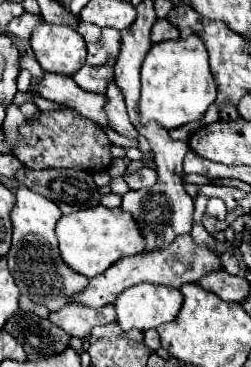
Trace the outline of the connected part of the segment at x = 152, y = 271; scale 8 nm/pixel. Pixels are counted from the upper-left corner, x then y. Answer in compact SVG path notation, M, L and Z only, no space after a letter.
M185 233L185 235L177 235L171 245L161 247L161 249L153 249L153 253L123 257L121 261L113 263L105 273L93 277L89 287L83 293L79 293L73 301L97 309L97 307L115 303L115 299L121 291L125 291L127 287L133 287L137 283L163 283L167 287L177 287L179 289L181 285L195 283L203 275L207 275L211 271L217 271L217 269L223 269L219 255L215 251L211 251L209 247L195 243L191 233Z

